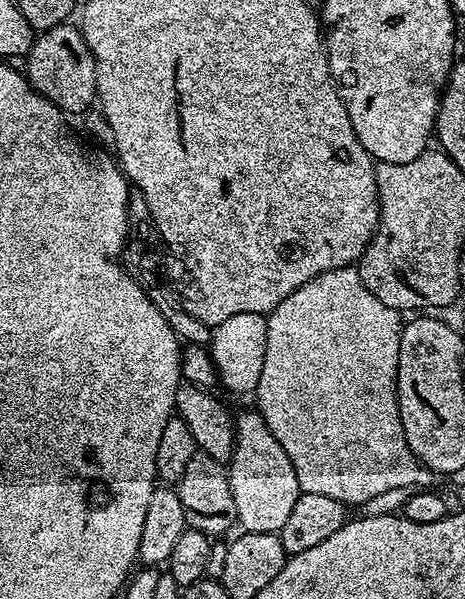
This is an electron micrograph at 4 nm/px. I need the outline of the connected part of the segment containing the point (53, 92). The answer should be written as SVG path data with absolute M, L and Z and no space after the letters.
M67 22L39 31L25 61L26 68L24 67L30 84L63 114L69 113L69 108L89 109L98 95L98 88L94 85L96 62L92 58L92 50L88 50L88 42L82 37L81 31L72 25L73 23Z

